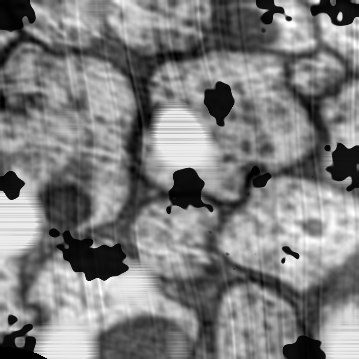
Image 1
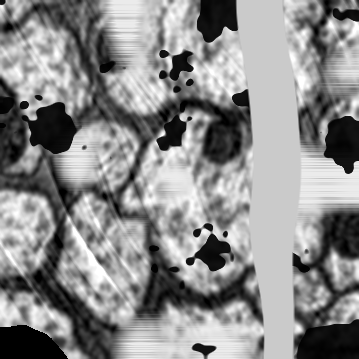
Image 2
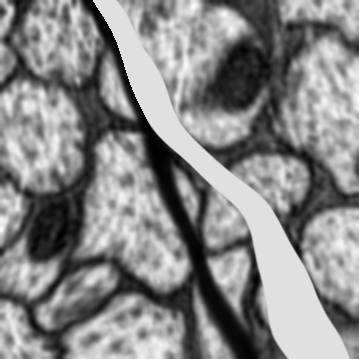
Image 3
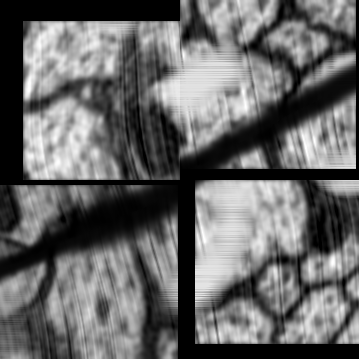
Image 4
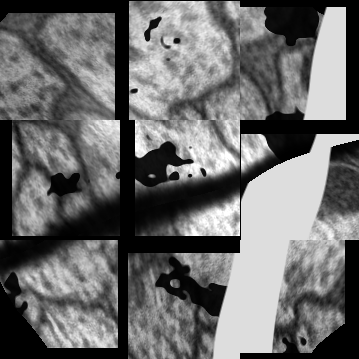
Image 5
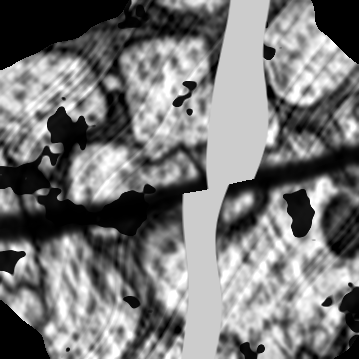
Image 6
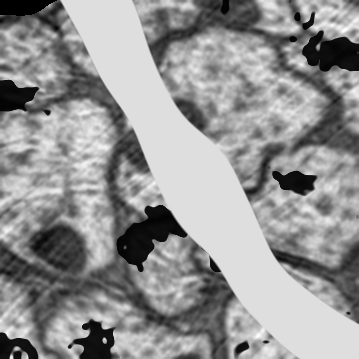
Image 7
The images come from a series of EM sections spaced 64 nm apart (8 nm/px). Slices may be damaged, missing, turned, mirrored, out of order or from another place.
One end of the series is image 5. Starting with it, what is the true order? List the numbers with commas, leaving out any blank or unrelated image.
5, 4, 3, 1, 7, 6, 2

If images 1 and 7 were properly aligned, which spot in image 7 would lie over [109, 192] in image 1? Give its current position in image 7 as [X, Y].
[99, 225]

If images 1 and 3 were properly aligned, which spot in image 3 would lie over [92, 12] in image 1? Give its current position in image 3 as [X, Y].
[60, 72]

